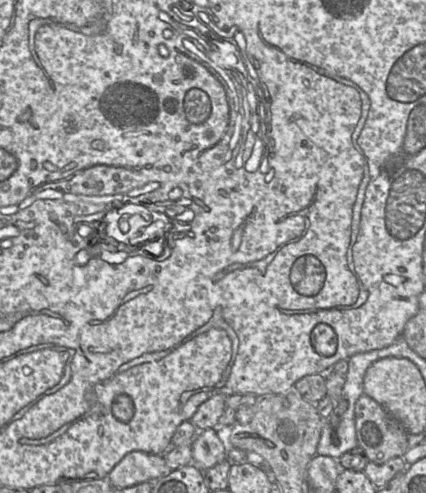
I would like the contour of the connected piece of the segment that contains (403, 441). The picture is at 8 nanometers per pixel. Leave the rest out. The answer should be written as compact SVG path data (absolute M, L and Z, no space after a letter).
M363 394L355 403L355 426L358 447L362 448L370 462L383 464L392 458L403 457L409 449L408 432L379 403Z

